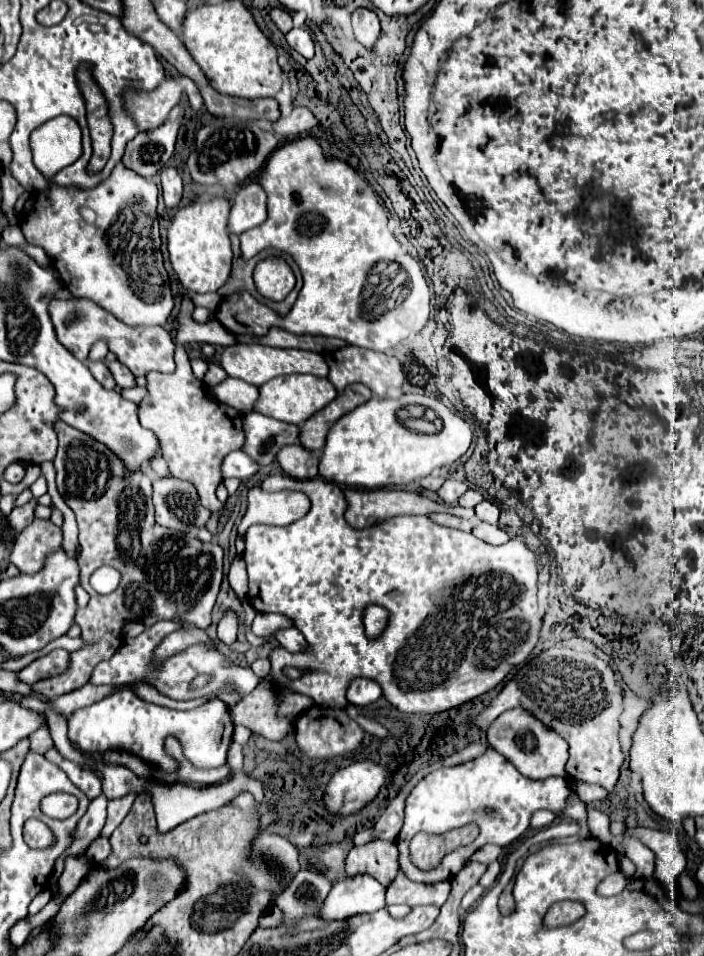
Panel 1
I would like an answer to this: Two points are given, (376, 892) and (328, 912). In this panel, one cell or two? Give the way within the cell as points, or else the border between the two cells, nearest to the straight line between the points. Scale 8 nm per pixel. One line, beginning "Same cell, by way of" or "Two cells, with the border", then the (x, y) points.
Same cell, by way of (352, 902)

